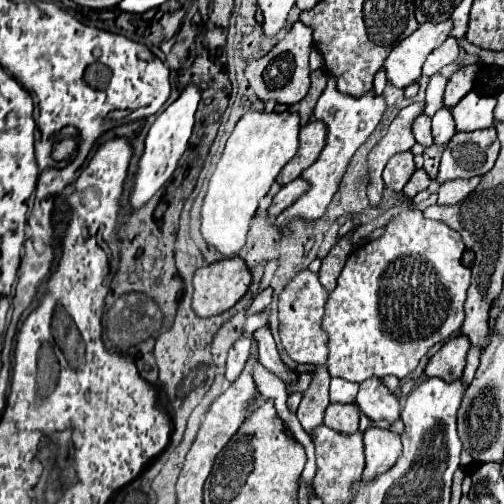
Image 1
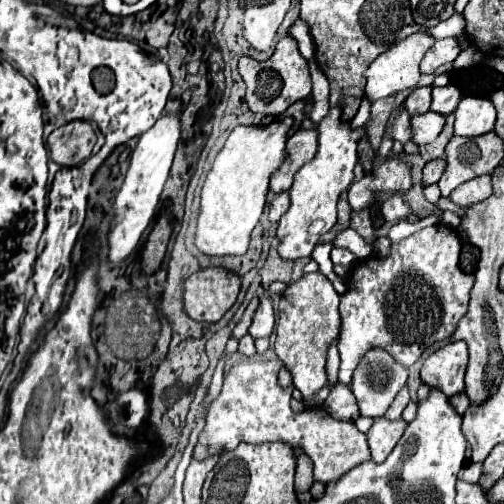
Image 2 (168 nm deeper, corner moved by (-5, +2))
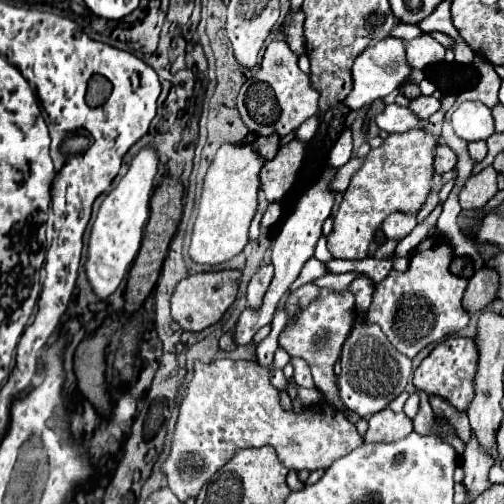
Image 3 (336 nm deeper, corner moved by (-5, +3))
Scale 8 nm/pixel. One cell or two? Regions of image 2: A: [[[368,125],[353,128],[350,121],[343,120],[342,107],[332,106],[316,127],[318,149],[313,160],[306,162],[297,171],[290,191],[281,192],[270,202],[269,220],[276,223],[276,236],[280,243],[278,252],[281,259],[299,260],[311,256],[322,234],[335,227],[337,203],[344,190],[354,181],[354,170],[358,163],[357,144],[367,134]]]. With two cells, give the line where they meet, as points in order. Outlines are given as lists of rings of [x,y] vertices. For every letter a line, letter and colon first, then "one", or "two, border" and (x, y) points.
A: two, border (289, 191), (288, 208), (276, 223)

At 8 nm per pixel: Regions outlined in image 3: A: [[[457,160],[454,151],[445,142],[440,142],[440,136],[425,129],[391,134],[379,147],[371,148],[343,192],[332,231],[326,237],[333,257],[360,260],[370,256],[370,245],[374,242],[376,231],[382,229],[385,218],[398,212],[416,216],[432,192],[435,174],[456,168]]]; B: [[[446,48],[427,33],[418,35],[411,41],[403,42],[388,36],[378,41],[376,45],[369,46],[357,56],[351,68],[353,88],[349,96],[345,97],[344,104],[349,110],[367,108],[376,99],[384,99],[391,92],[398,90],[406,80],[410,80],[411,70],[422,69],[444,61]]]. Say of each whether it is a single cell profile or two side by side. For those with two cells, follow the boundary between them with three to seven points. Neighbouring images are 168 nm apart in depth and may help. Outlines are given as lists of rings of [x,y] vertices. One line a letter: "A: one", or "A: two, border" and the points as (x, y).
A: two, border (440, 143), (436, 146), (433, 157), (433, 167), (436, 172)
B: two, border (406, 42), (404, 54), (411, 69)

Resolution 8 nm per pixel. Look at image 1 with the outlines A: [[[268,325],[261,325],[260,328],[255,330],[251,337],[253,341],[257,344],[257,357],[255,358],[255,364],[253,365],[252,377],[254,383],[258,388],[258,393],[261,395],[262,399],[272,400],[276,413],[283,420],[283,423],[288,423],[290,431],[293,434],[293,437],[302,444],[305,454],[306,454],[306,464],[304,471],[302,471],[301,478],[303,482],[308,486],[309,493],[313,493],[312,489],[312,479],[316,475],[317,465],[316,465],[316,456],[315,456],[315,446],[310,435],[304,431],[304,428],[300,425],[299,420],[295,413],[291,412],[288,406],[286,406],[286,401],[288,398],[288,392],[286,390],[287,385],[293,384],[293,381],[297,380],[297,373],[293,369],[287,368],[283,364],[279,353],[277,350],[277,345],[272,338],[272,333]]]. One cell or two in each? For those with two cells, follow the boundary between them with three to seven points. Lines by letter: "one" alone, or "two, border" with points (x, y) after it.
A: two, border (255, 358), (261, 365), (275, 373), (287, 384)

